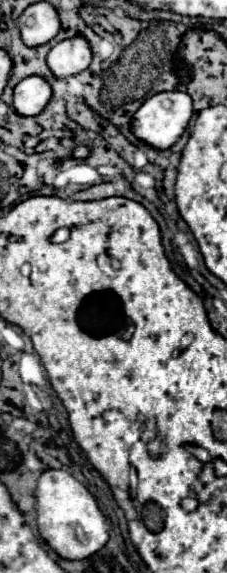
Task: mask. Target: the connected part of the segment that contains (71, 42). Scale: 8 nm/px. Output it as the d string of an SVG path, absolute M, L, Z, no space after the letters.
M82 33L56 43L48 53L48 67L58 77L70 77L84 71L92 63L90 43Z

